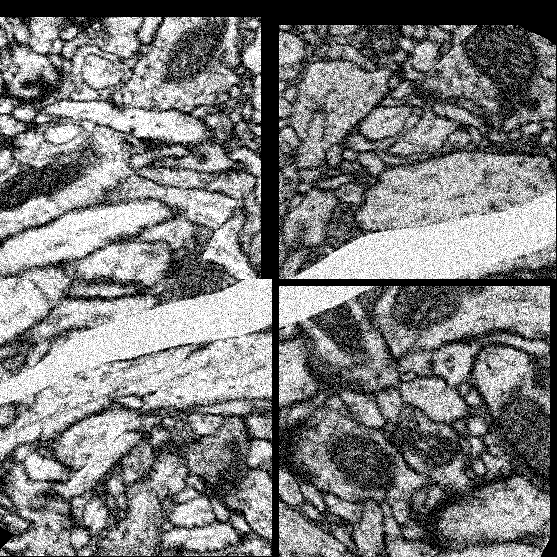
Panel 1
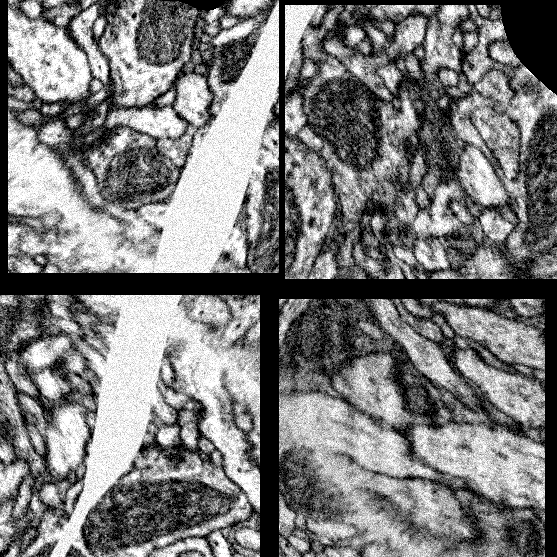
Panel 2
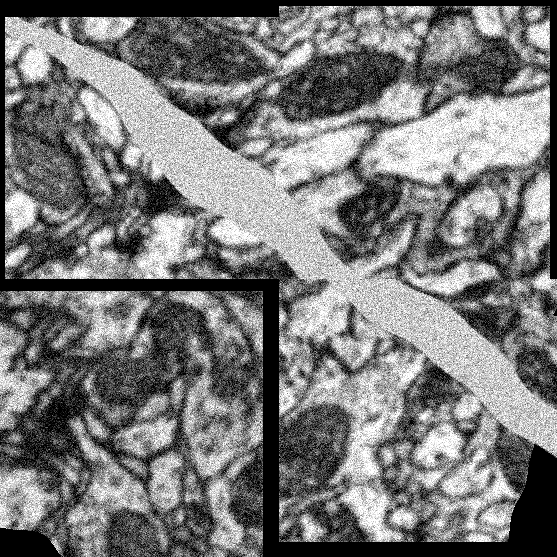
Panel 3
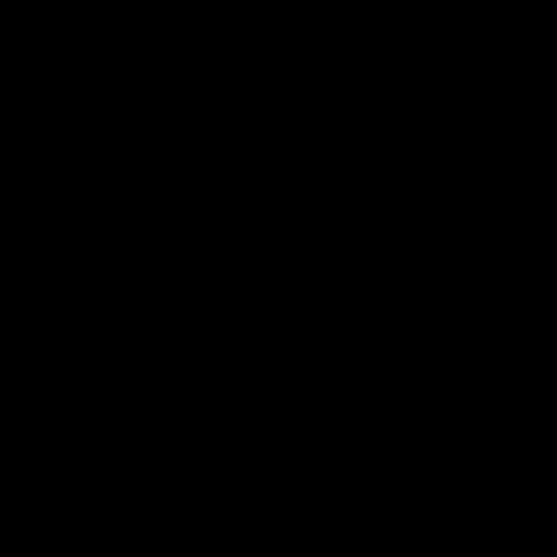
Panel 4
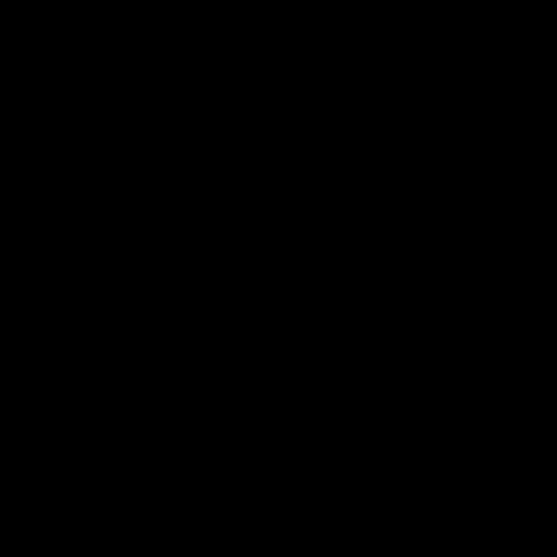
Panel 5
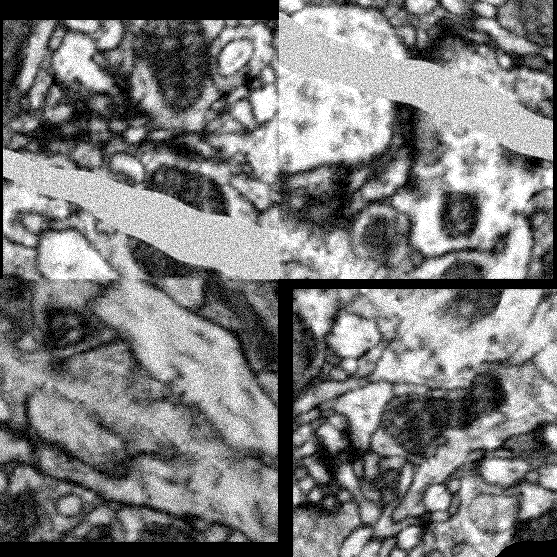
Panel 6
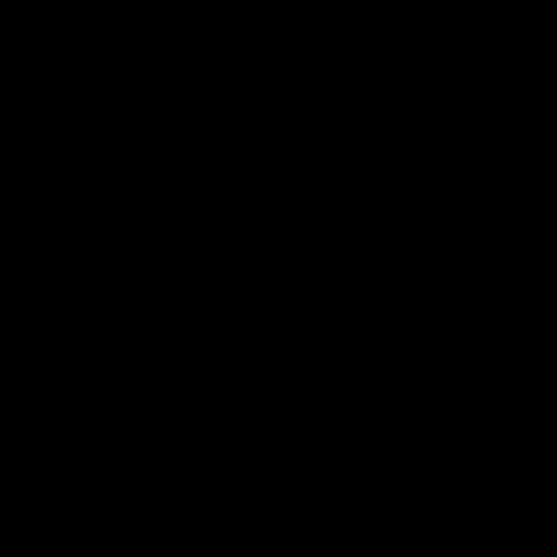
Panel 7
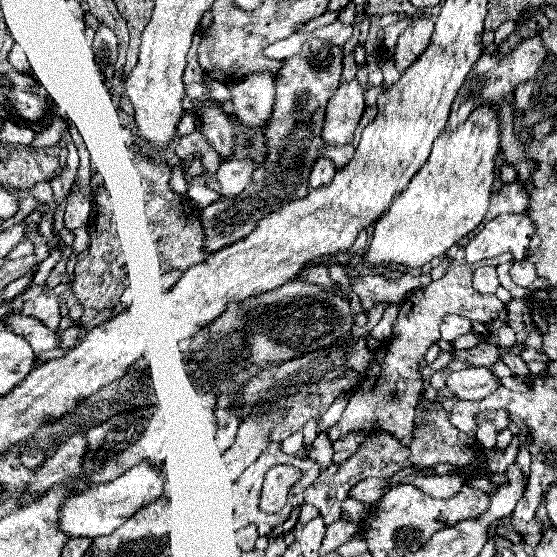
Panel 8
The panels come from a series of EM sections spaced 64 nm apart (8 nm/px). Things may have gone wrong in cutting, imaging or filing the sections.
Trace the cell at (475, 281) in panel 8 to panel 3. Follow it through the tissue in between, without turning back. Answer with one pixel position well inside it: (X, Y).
(16, 255)

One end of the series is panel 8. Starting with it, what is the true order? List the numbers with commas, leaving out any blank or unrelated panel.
8, 1, 2, 3, 6

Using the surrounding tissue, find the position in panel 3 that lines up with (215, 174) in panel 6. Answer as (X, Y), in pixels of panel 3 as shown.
(323, 53)

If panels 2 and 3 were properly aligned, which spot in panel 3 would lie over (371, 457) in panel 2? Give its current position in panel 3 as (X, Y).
(357, 130)

